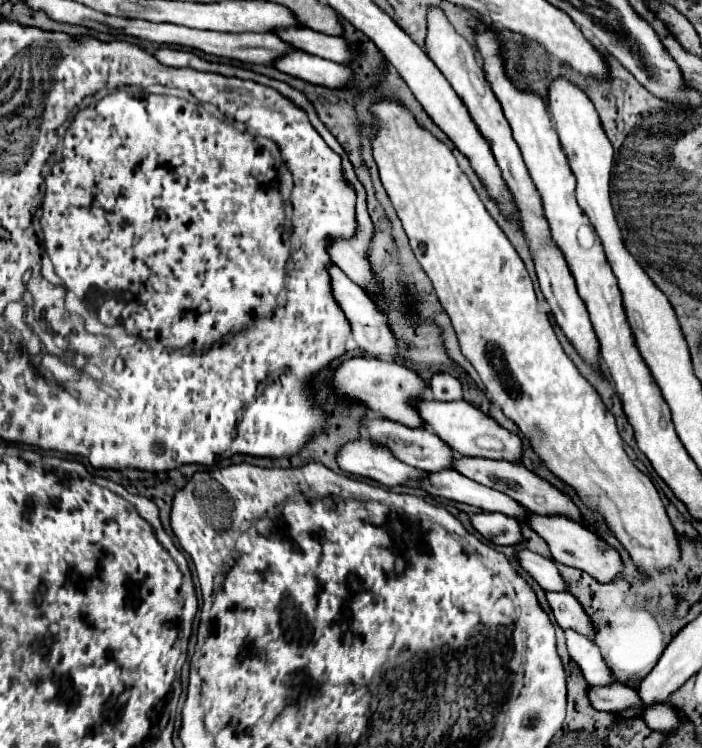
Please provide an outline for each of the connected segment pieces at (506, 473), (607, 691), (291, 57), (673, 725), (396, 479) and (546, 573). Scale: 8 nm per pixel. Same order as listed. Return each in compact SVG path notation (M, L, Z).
M454 454L454 460L456 460L456 462L452 462L454 470L458 470L460 474L464 474L466 478L470 478L474 482L480 482L492 490L498 490L498 492L510 496L512 500L516 500L518 504L522 504L528 510L538 510L538 514L552 514L552 510L564 510L564 514L568 514L570 518L576 518L578 522L582 522L582 516L568 494L560 492L558 488L554 488L552 484L548 484L534 472L526 470L522 464L514 464L514 462L506 462L506 460L490 460L490 458L466 458L466 456L458 456L458 454Z
M612 682L608 686L588 686L588 700L596 710L602 712L618 712L628 706L640 706L636 690L620 682Z
M296 52L284 54L272 62L272 66L284 74L306 80L310 84L320 84L326 88L342 88L352 80L352 72L336 62L316 58L312 54Z
M656 704L656 706L648 706L644 710L644 722L652 728L652 730L660 730L660 732L672 732L678 728L680 718L676 714L676 710L672 710L666 704Z
M368 438L352 440L344 444L336 454L338 468L342 472L376 480L384 486L400 486L408 478L424 478L424 472L392 458L384 446L374 446Z
M516 550L516 560L526 570L542 590L564 590L564 580L560 578L560 572L556 570L554 562L544 560L544 556L532 552L532 550Z

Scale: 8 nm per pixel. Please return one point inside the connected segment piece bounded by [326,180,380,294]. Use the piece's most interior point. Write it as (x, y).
(349, 254)

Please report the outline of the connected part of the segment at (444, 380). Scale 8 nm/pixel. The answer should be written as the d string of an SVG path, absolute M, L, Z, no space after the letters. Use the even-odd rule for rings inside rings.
M436 374L432 378L432 396L436 400L456 400L462 398L460 382L450 374Z

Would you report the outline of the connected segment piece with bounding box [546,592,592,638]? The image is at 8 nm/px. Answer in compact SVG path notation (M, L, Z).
M546 592L546 598L548 598L554 618L562 626L562 630L572 628L572 630L584 634L586 638L592 638L592 622L588 618L588 614L584 614L584 608L580 606L580 602L576 602L576 598L572 598L572 594Z

